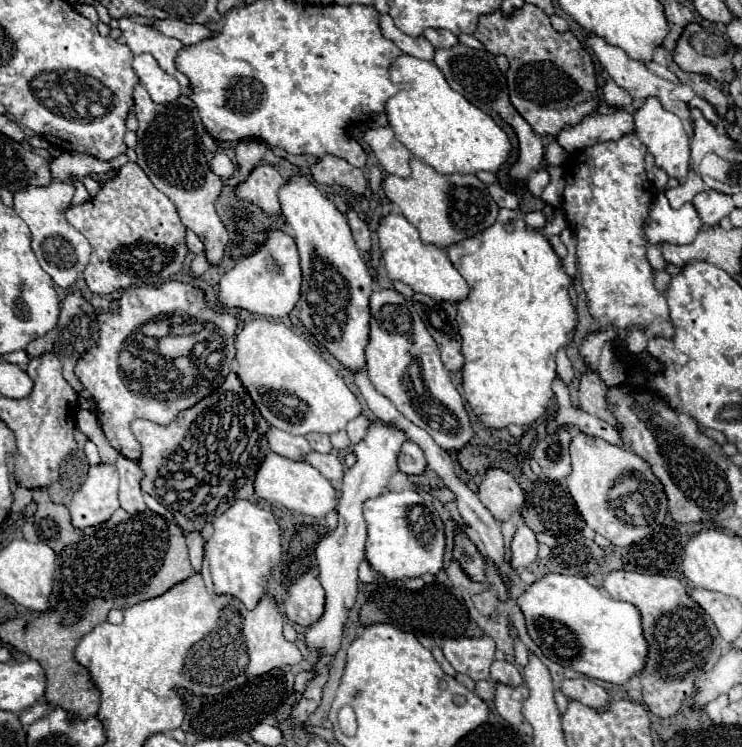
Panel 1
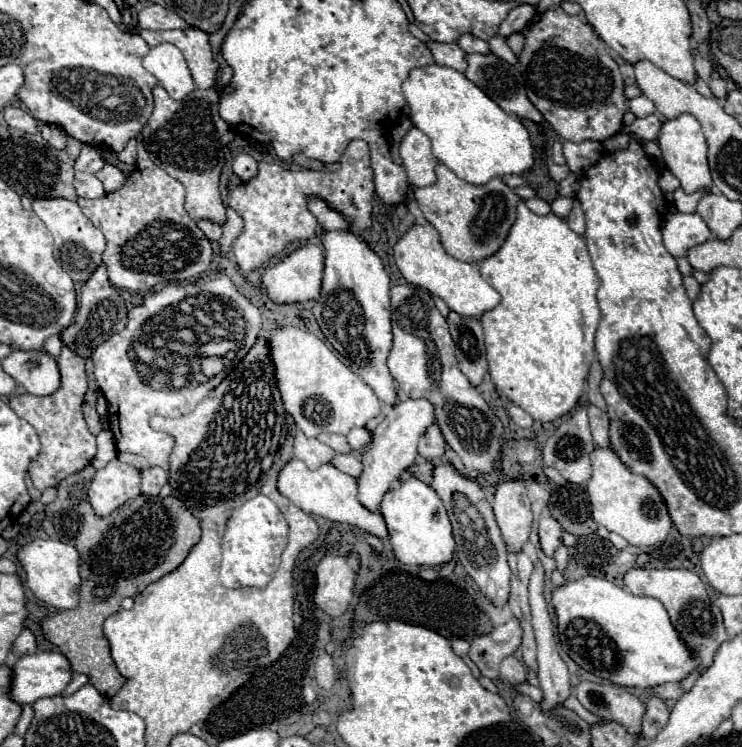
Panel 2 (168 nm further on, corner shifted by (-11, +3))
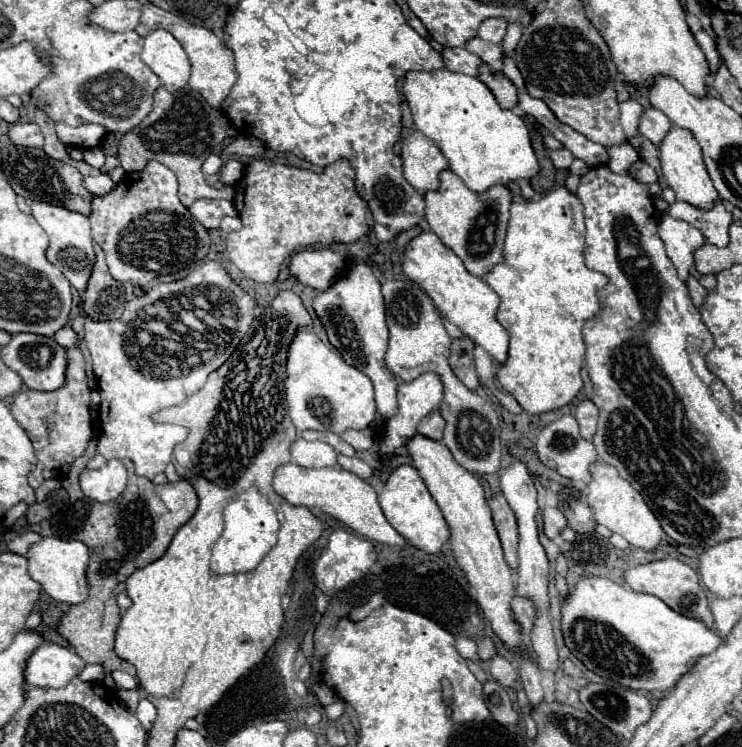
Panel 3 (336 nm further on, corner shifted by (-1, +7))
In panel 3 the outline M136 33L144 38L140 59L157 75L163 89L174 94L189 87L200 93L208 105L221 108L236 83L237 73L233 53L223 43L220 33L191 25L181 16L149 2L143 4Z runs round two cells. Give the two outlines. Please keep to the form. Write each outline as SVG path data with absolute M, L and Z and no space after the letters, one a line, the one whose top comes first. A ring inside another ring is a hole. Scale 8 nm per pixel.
M146 2L142 7L140 24L136 26L136 33L145 38L155 29L164 29L171 33L186 51L191 66L188 87L200 93L208 105L221 108L222 101L230 94L230 90L236 83L237 73L233 53L223 43L220 33L210 31L206 27L199 27L199 25L191 25L181 16Z
M155 29L144 38L142 62L157 75L161 87L177 93L189 86L190 60L182 45L164 29Z

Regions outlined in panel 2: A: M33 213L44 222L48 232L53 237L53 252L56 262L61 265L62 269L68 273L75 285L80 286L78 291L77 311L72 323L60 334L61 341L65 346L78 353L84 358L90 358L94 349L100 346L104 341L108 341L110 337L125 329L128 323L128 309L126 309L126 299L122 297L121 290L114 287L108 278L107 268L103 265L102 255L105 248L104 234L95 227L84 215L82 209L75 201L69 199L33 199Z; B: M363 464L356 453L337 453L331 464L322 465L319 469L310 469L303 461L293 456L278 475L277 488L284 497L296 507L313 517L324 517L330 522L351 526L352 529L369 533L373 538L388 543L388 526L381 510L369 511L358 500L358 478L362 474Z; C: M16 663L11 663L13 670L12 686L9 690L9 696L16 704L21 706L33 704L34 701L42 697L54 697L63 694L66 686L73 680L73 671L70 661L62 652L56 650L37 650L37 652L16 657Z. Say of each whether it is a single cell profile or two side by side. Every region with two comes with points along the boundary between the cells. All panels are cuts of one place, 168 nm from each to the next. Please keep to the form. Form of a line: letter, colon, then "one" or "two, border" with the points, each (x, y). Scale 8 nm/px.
A: two, border (102, 264), (90, 275), (79, 285)
B: two, border (331, 464), (344, 472), (357, 478)
C: one

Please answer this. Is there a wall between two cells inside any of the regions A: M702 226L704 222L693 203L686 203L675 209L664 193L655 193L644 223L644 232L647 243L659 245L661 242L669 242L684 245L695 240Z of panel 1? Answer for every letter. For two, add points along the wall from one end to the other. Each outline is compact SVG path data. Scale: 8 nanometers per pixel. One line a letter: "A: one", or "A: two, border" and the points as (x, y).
A: one

